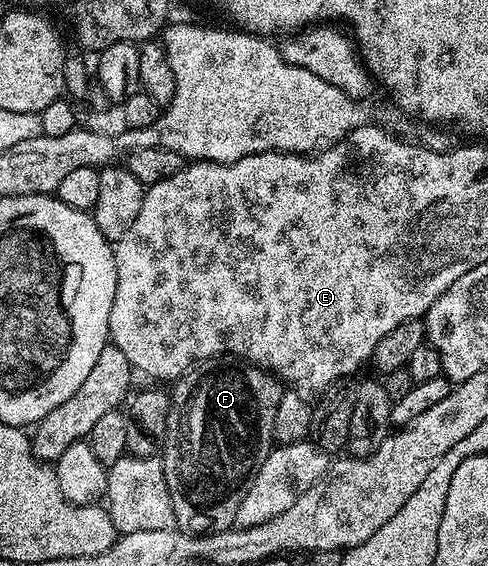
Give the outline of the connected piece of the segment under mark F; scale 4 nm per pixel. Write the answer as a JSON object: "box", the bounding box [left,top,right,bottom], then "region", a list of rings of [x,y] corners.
{"box":[160,357,283,535],"region":[[[234,357],[203,361],[173,384],[170,412],[166,415],[166,440],[162,442],[160,458],[177,530],[190,535],[211,535],[235,526],[236,509],[240,509],[244,493],[248,493],[250,482],[266,460],[267,451],[271,450],[276,405],[283,390],[283,384],[269,371]]]}

